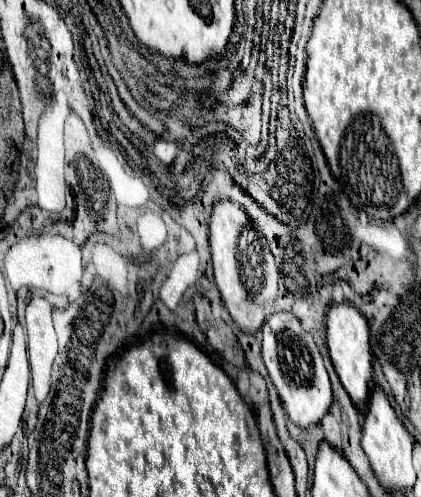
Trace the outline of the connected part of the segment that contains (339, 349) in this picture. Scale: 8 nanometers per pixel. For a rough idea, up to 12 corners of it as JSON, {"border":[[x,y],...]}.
{"border":[[348,302],[326,314],[336,374],[362,410],[374,388],[368,320]]}

